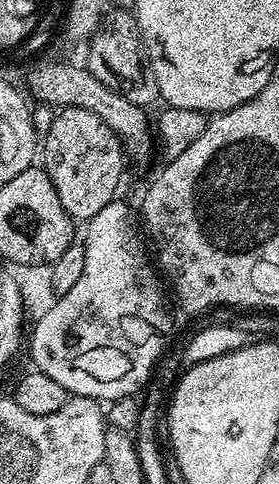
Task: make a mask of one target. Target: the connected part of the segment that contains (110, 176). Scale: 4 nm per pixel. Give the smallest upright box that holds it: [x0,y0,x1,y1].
[40,106,124,220]

